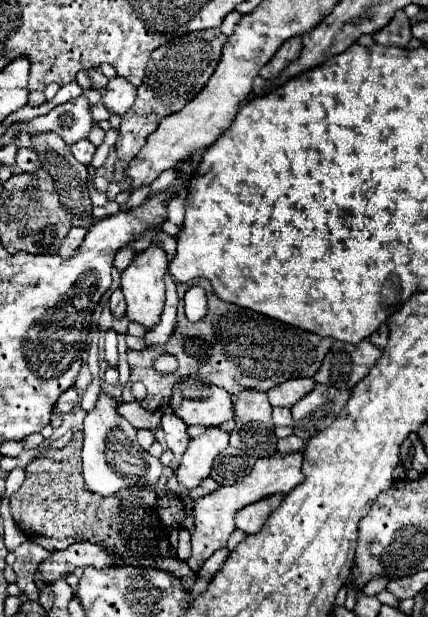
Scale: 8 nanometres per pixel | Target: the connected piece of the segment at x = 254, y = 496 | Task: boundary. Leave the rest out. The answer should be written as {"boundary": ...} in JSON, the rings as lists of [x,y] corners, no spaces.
{"boundary":[[[303,449],[287,453],[287,455],[275,453],[271,457],[261,457],[261,459],[257,459],[253,471],[247,477],[243,477],[241,481],[237,481],[235,485],[219,487],[217,491],[197,499],[193,505],[193,535],[191,535],[193,553],[187,559],[187,565],[193,571],[197,571],[217,549],[223,549],[227,545],[227,539],[233,533],[233,517],[239,509],[243,509],[249,503],[255,503],[267,495],[289,493],[293,487],[297,487],[305,479],[305,475],[301,473],[301,463],[303,463]]]}

